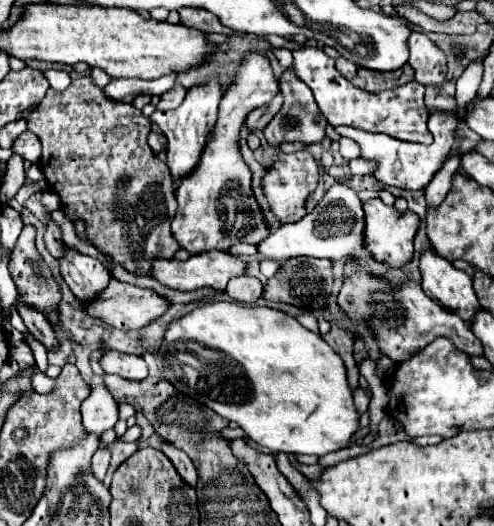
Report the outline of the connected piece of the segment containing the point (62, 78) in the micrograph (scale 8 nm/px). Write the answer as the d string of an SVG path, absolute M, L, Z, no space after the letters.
M50 69L50 71L44 71L44 75L46 75L46 79L50 81L50 87L52 87L52 89L56 89L56 91L66 89L66 87L72 83L72 79L70 79L70 75L68 75L66 71Z

